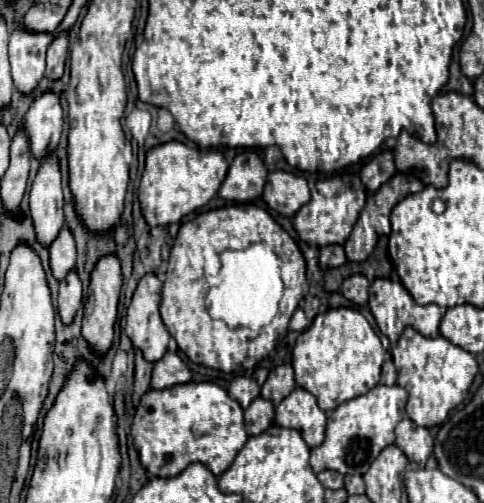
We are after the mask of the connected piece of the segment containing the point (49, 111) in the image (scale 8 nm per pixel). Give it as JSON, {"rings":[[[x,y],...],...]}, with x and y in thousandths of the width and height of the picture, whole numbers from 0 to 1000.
{"rings":[[[93,181],[85,193],[76,193],[64,205],[48,245],[64,280],[68,312],[89,316],[97,304],[114,300],[130,252],[130,217],[122,189]]]}

